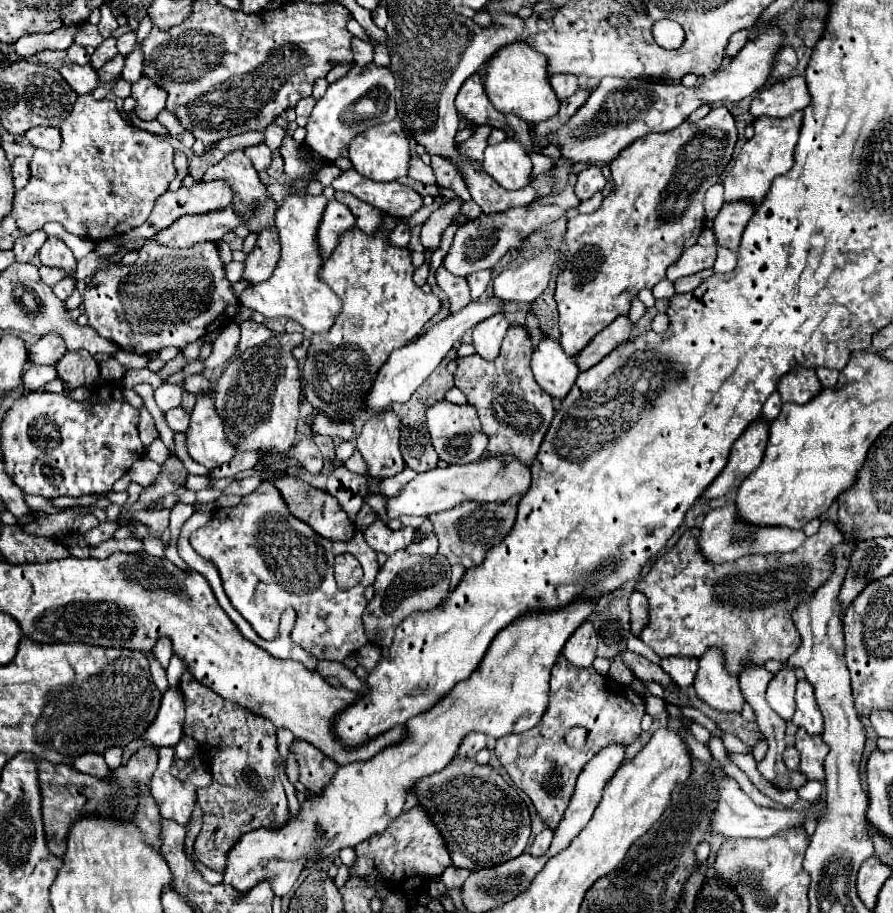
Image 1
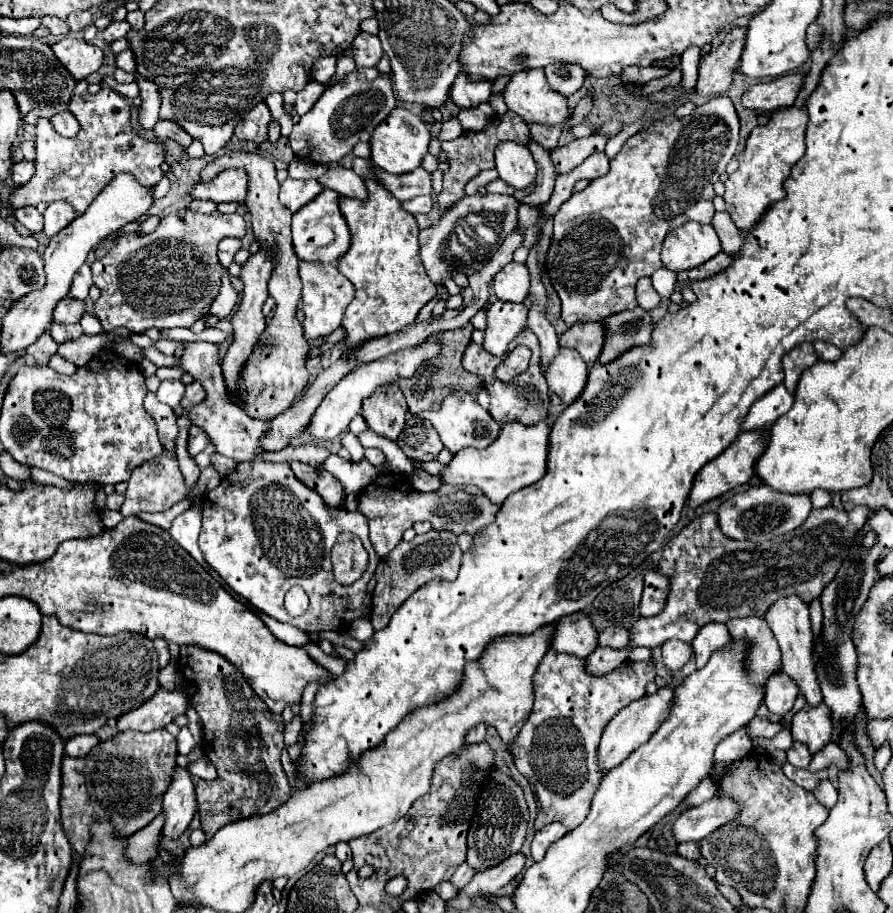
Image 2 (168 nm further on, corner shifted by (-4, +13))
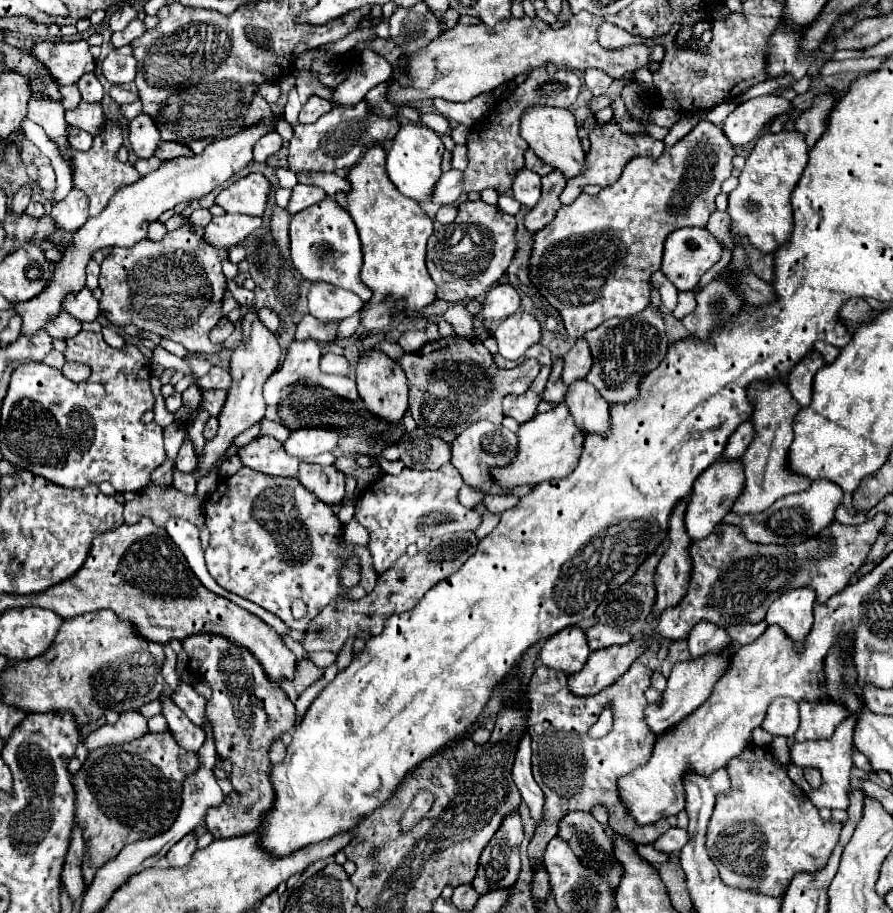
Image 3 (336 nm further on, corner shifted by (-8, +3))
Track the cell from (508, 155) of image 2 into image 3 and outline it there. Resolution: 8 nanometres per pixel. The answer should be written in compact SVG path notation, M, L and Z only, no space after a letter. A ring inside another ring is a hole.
M523 168L519 170L519 174L515 174L515 182L511 188L517 202L527 208L533 208L541 196L541 176L529 168Z

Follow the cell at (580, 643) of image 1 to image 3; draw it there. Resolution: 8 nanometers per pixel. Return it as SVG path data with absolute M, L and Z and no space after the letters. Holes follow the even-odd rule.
M569 626L559 634L551 636L539 652L541 664L547 668L563 670L567 674L579 672L589 658L589 646L585 632L579 626Z

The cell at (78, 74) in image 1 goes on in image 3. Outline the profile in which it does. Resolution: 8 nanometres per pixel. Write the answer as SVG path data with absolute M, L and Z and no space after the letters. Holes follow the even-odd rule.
M85 40L79 42L39 42L31 54L47 66L59 84L77 84L83 74L95 72L97 62Z

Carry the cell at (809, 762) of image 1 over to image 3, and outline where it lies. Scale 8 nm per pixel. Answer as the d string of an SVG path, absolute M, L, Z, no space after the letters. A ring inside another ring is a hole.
M799 702L799 712L801 712L801 722L795 732L797 742L807 742L807 740L827 740L847 718L847 710L833 702Z

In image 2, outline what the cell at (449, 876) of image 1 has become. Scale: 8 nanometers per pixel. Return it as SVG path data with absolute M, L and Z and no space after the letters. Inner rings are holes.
M465 862L465 864L461 864L461 866L457 868L457 872L453 874L451 884L461 890L461 888L465 888L465 886L471 882L471 878L473 878L473 872L471 872L471 868L469 868L467 862Z

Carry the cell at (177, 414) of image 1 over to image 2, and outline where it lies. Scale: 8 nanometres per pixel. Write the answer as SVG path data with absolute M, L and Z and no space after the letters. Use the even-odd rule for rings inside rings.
M195 380L195 382L191 382L191 384L187 386L181 404L183 404L185 408L191 408L191 406L197 406L199 402L203 402L203 398L205 398L205 390L203 390L203 386Z

